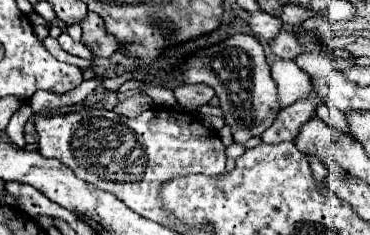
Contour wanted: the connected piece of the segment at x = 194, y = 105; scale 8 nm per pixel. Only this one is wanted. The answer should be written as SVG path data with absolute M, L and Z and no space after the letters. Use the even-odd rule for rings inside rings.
M183 84L175 88L175 98L183 110L197 112L201 106L205 106L215 96L213 88L205 84Z

